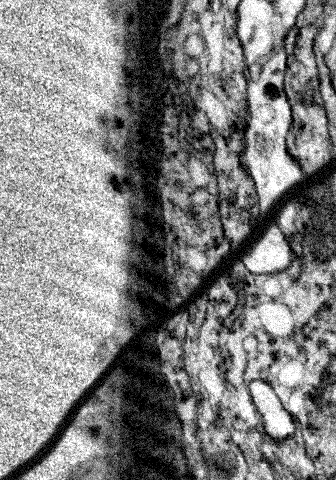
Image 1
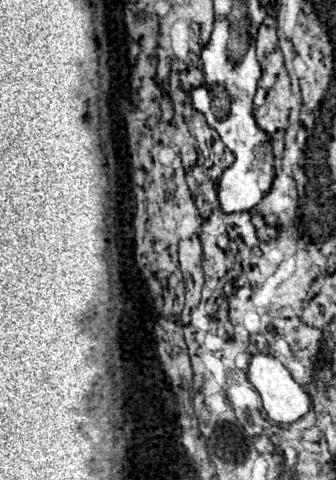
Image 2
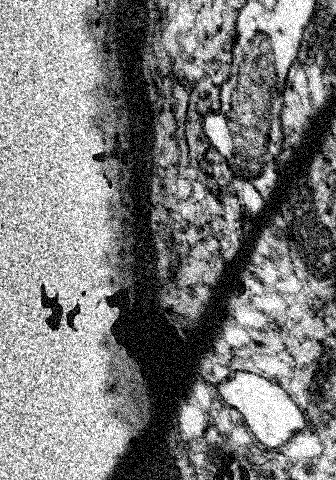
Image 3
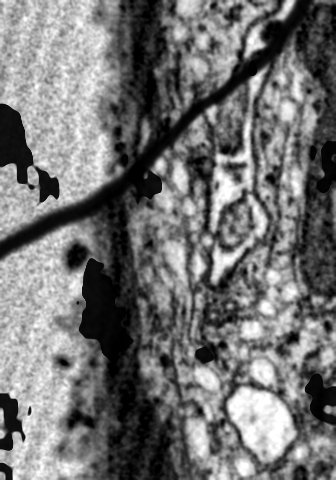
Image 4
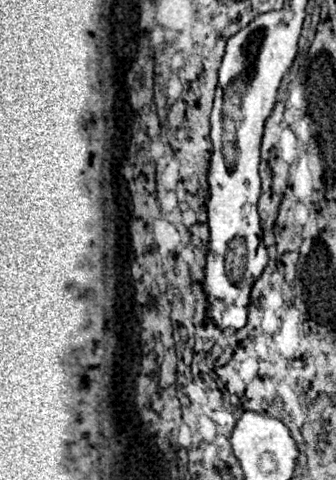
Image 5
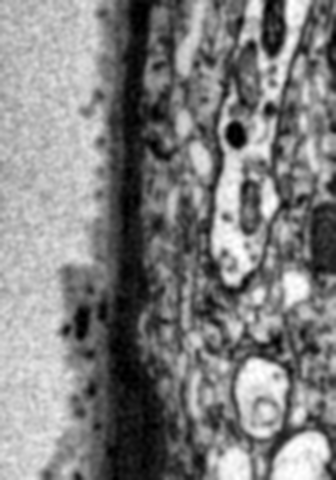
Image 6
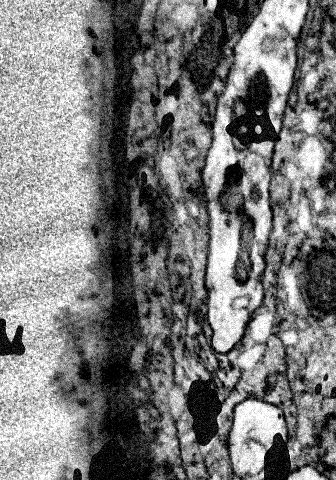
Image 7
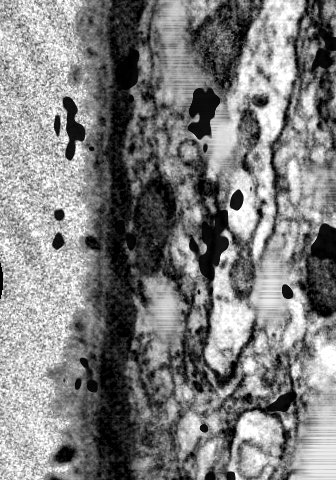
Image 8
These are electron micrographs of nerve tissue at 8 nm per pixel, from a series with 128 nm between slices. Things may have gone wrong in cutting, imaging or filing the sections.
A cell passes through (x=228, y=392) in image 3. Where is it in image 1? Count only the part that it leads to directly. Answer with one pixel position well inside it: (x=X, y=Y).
(x=278, y=423)

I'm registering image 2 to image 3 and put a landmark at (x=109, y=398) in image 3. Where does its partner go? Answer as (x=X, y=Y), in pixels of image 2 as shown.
(x=78, y=348)

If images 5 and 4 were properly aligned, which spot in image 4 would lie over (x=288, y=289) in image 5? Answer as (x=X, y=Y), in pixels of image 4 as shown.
(x=285, y=266)

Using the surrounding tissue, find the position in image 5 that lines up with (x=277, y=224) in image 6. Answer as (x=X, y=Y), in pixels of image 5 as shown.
(x=266, y=281)

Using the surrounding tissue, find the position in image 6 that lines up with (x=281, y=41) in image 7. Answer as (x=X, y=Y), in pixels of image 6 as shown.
(x=295, y=2)

